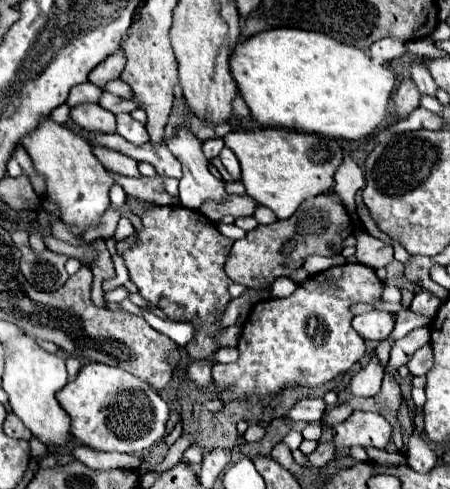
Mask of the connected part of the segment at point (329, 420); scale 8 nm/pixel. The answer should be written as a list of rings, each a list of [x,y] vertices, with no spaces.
[[[342,402],[342,404],[334,406],[330,412],[326,412],[326,416],[322,418],[322,424],[326,424],[326,426],[334,426],[336,422],[346,420],[350,414],[352,414],[352,406],[350,406],[348,402]]]

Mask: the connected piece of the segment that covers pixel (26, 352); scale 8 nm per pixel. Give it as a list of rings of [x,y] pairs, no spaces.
[[[18,336],[6,342],[10,354],[6,358],[6,368],[2,376],[2,388],[8,394],[12,412],[22,420],[22,424],[44,444],[62,448],[70,440],[70,416],[62,410],[54,394],[66,386],[66,364],[56,354],[42,350],[32,338]]]

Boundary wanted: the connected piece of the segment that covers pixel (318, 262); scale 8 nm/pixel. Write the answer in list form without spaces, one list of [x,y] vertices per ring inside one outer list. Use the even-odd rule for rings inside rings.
[[[342,254],[334,255],[331,257],[324,257],[319,255],[310,255],[306,258],[303,267],[310,274],[317,274],[332,266],[346,264],[346,259]]]

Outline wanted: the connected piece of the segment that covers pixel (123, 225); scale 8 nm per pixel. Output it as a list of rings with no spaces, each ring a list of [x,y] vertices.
[[[122,217],[118,222],[118,225],[113,237],[116,241],[120,241],[132,235],[133,233],[135,233],[135,229],[131,224],[130,220],[126,217]]]

